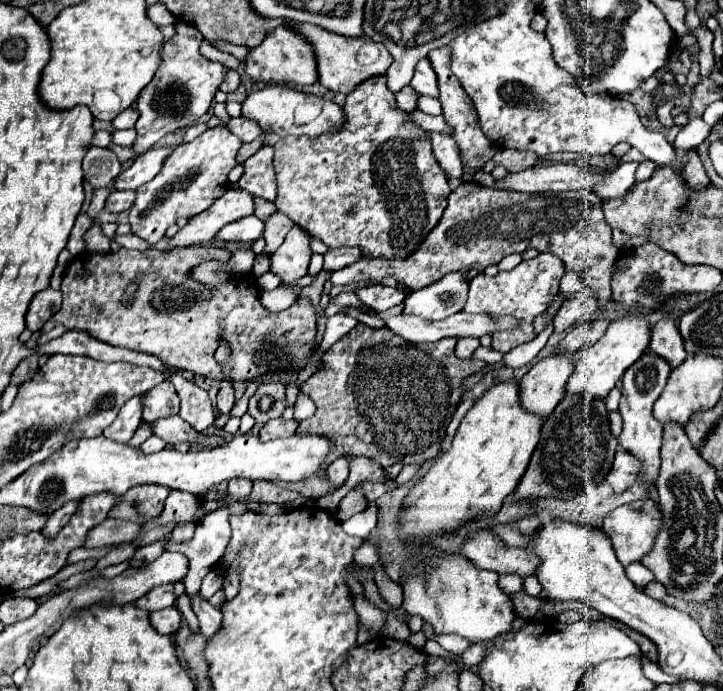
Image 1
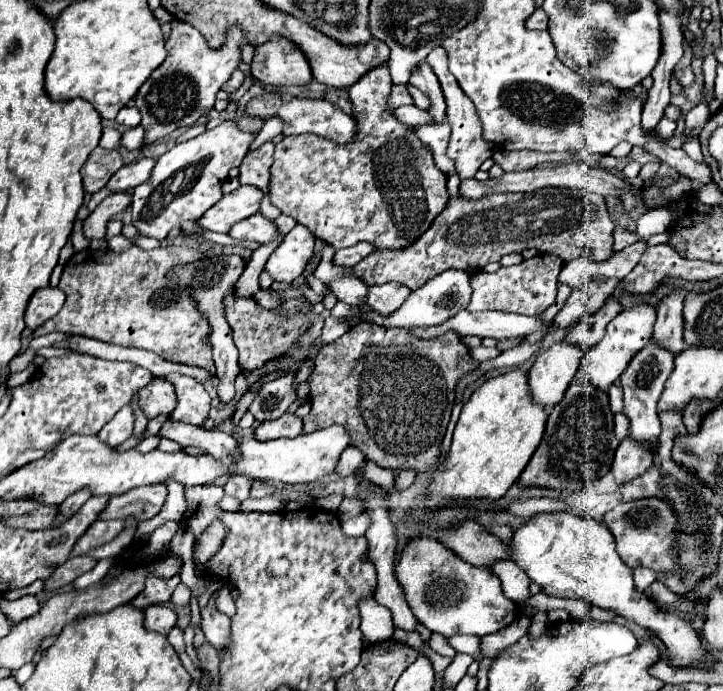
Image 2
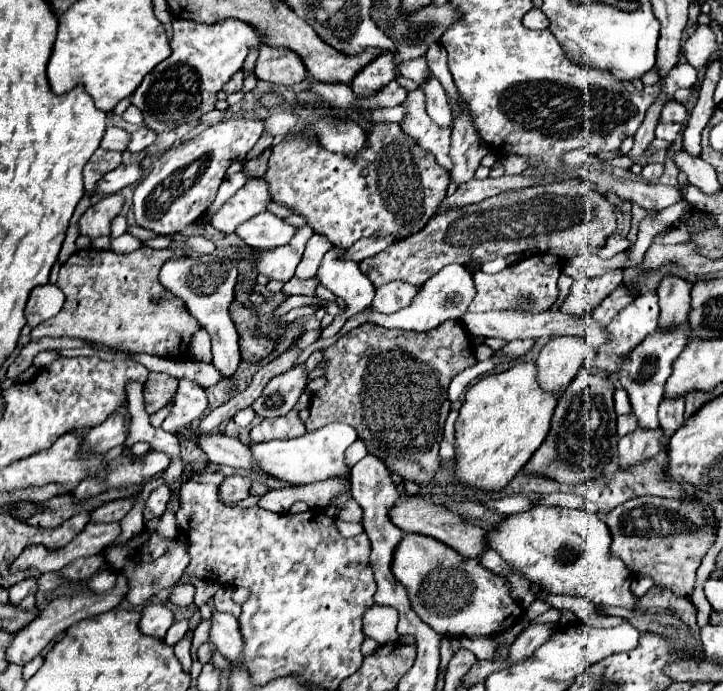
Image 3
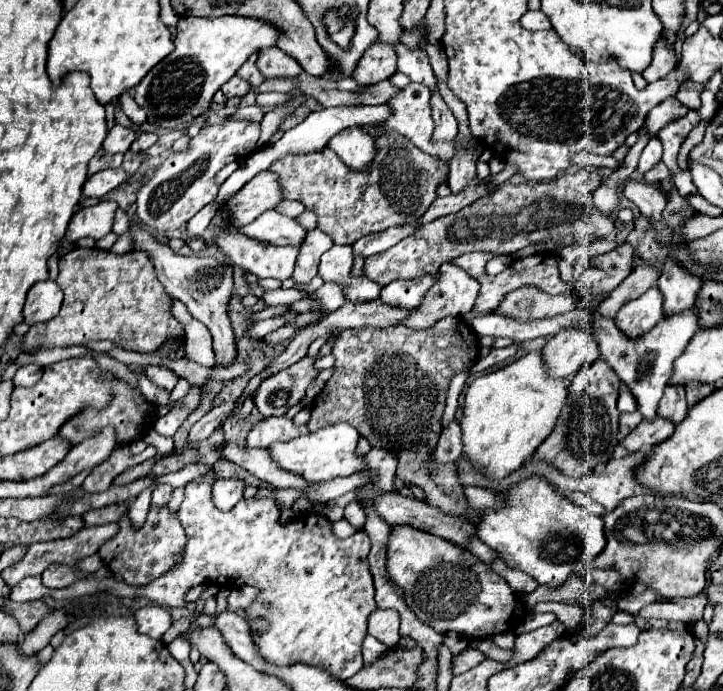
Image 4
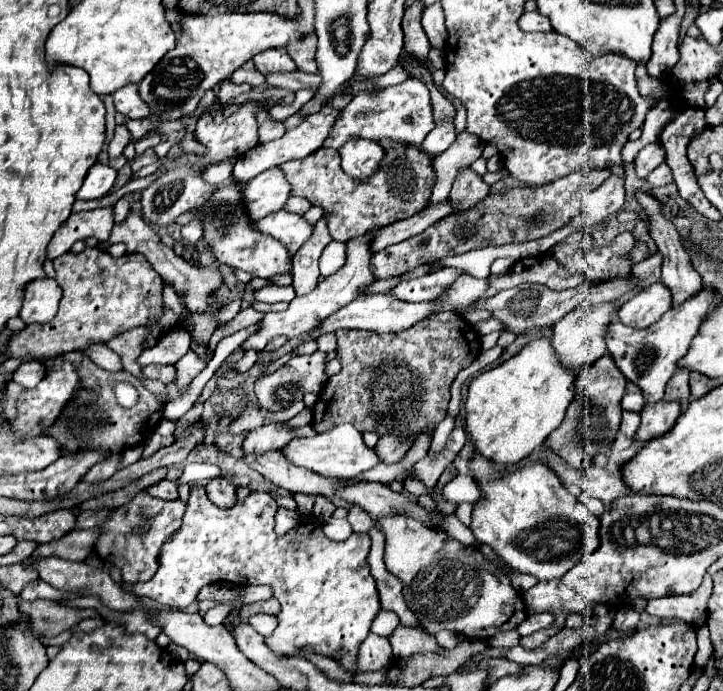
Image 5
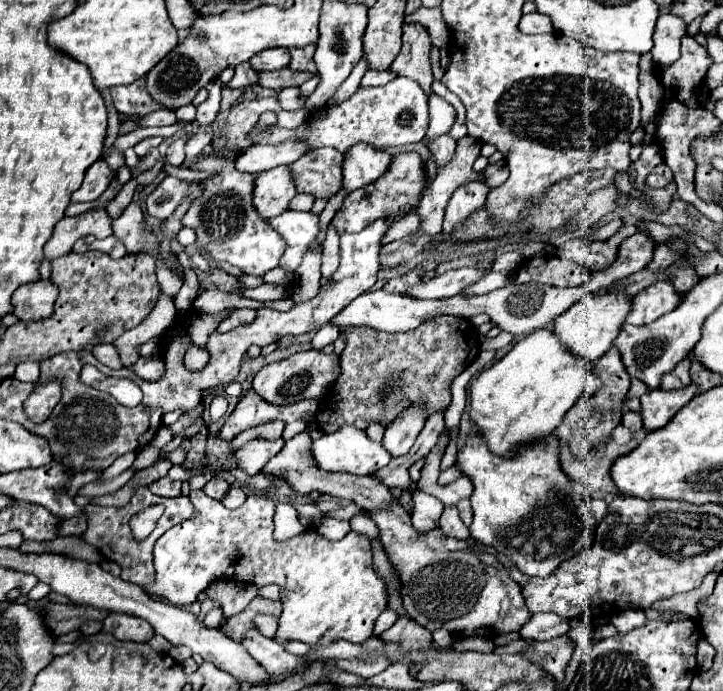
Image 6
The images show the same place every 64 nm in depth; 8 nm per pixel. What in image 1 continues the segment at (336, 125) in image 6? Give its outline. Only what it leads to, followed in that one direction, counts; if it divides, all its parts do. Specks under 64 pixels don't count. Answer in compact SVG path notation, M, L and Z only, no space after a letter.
M430 134L432 146L434 146L434 156L438 158L438 164L446 172L448 178L460 178L462 176L462 160L460 160L460 150L454 142L452 136L444 134Z

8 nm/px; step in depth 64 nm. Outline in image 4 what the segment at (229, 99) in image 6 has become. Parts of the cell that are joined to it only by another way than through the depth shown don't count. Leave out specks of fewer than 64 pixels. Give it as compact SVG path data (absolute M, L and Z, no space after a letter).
M234 76L234 78L230 78L230 82L226 82L226 84L222 86L222 92L226 94L226 98L232 98L232 96L244 96L244 94L248 94L250 88L252 88L252 86L250 86L244 78Z

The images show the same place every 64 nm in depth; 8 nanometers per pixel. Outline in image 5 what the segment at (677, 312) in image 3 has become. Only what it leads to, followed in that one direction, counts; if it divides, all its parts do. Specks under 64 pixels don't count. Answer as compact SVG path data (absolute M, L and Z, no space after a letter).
M636 190L636 192L634 192L634 198L638 200L638 204L642 206L644 214L648 216L651 224L651 236L662 254L662 258L664 258L660 282L672 292L672 306L680 306L680 304L684 304L688 298L696 296L696 292L700 292L700 290L704 288L702 278L700 278L700 274L692 268L690 256L688 256L688 253L681 245L680 236L675 226L662 215L660 202L658 202L652 194L648 194L648 192L644 192L644 190Z

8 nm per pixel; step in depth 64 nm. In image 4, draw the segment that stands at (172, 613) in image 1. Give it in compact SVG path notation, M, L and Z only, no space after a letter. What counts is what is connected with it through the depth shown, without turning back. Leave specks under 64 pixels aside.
M144 606L134 614L138 622L138 632L150 636L150 638L162 638L164 632L170 628L172 618L170 612L162 606Z

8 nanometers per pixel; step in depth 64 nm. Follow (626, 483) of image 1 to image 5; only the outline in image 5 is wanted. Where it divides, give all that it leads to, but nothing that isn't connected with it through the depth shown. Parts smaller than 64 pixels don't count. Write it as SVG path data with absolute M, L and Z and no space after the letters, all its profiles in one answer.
M656 402L656 406L644 406L640 412L642 422L634 434L634 442L650 442L654 438L664 436L678 420L678 406L674 402Z

